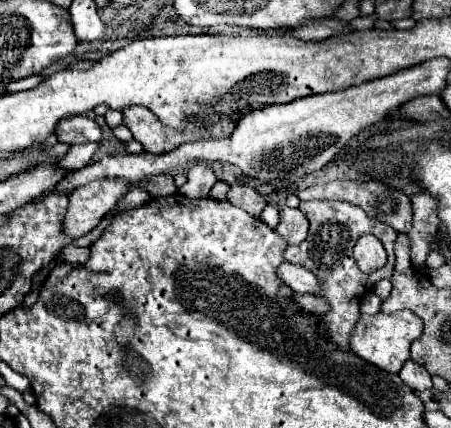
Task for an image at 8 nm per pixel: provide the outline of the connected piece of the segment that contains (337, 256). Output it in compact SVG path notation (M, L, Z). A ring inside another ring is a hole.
M308 201L308 203L300 203L298 209L310 221L310 231L308 231L308 237L300 245L286 247L284 259L306 267L308 271L312 271L318 277L322 289L316 295L326 299L330 305L330 311L320 315L320 323L326 327L328 337L332 339L332 343L338 349L350 351L350 335L360 319L359 305L362 295L372 291L376 281L388 279L394 271L394 241L396 241L398 233L392 227L388 227L386 223L370 219L360 207L354 207L350 203ZM364 233L376 235L388 253L388 261L386 261L384 269L378 269L374 273L362 273L352 257L352 247L358 241L358 237Z

